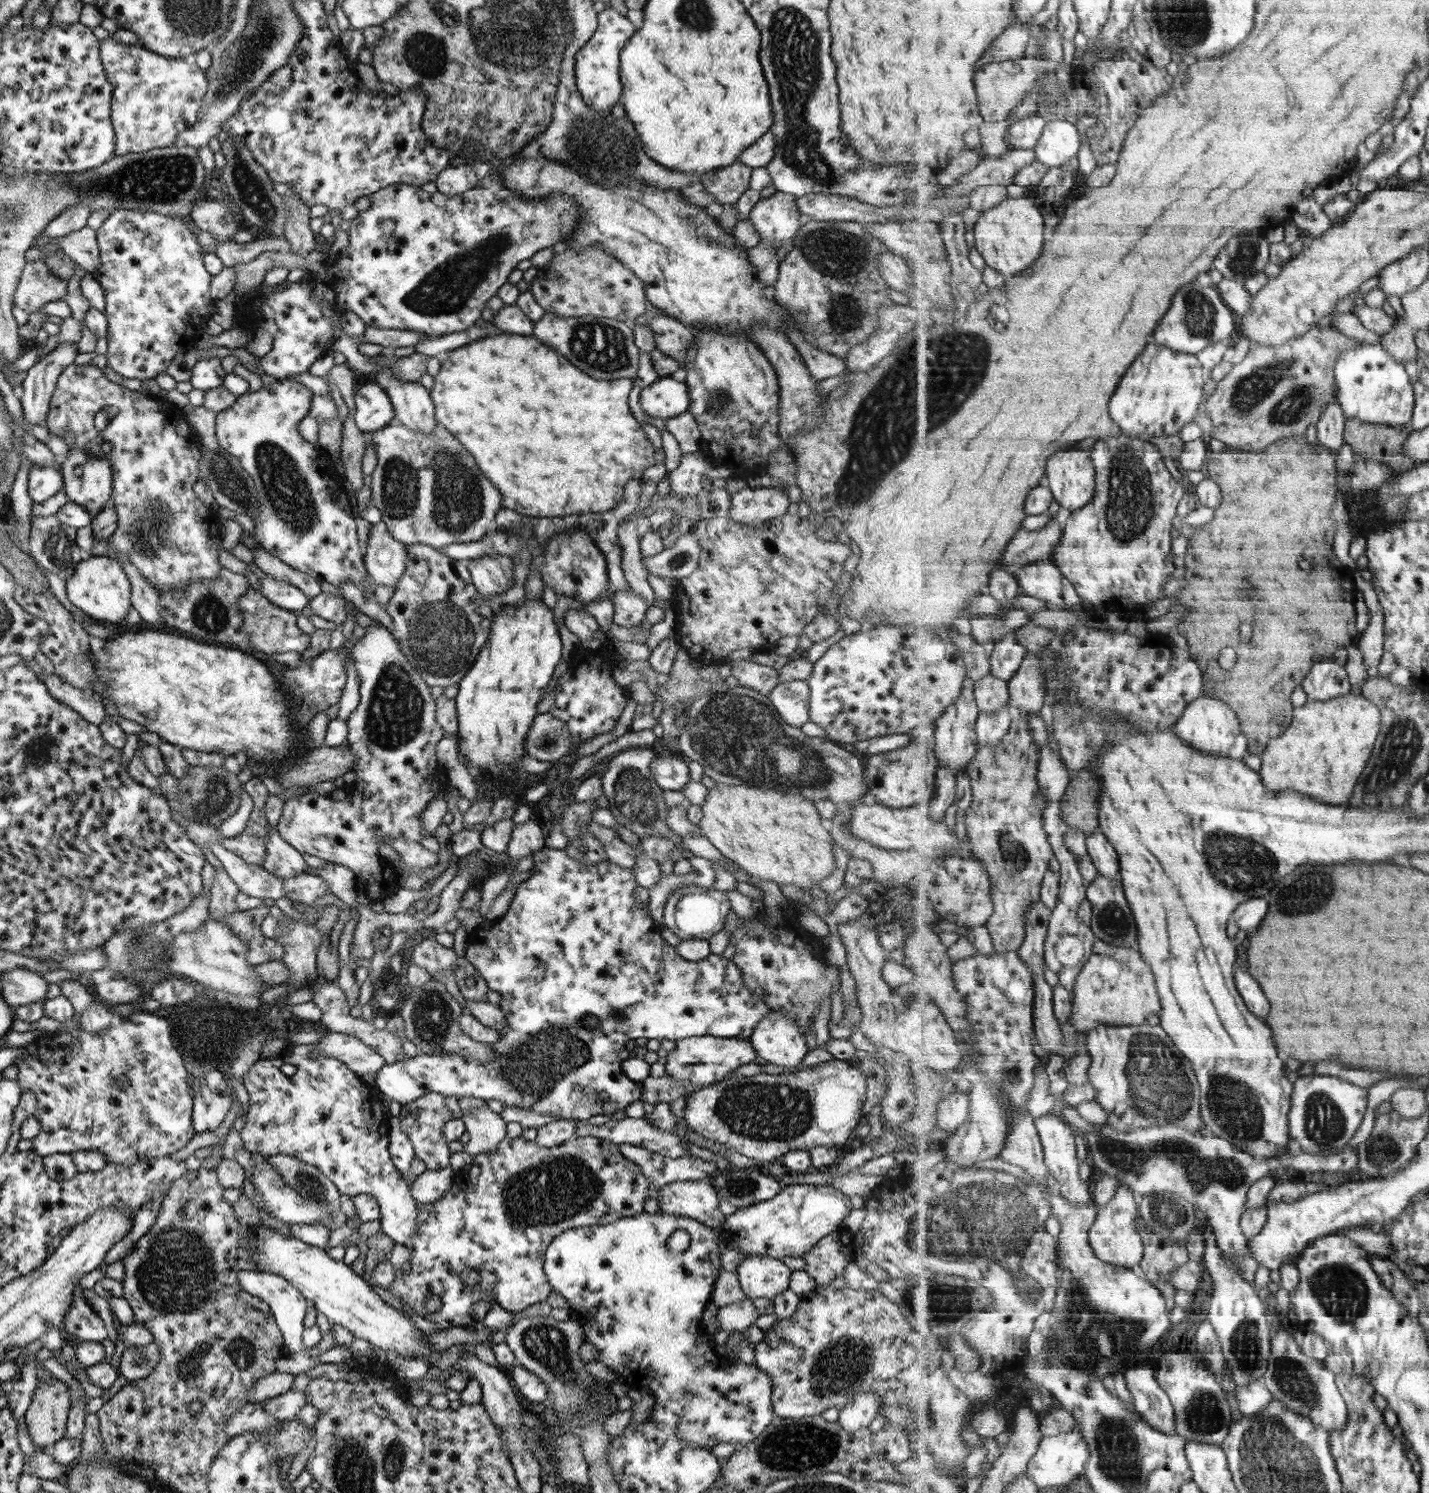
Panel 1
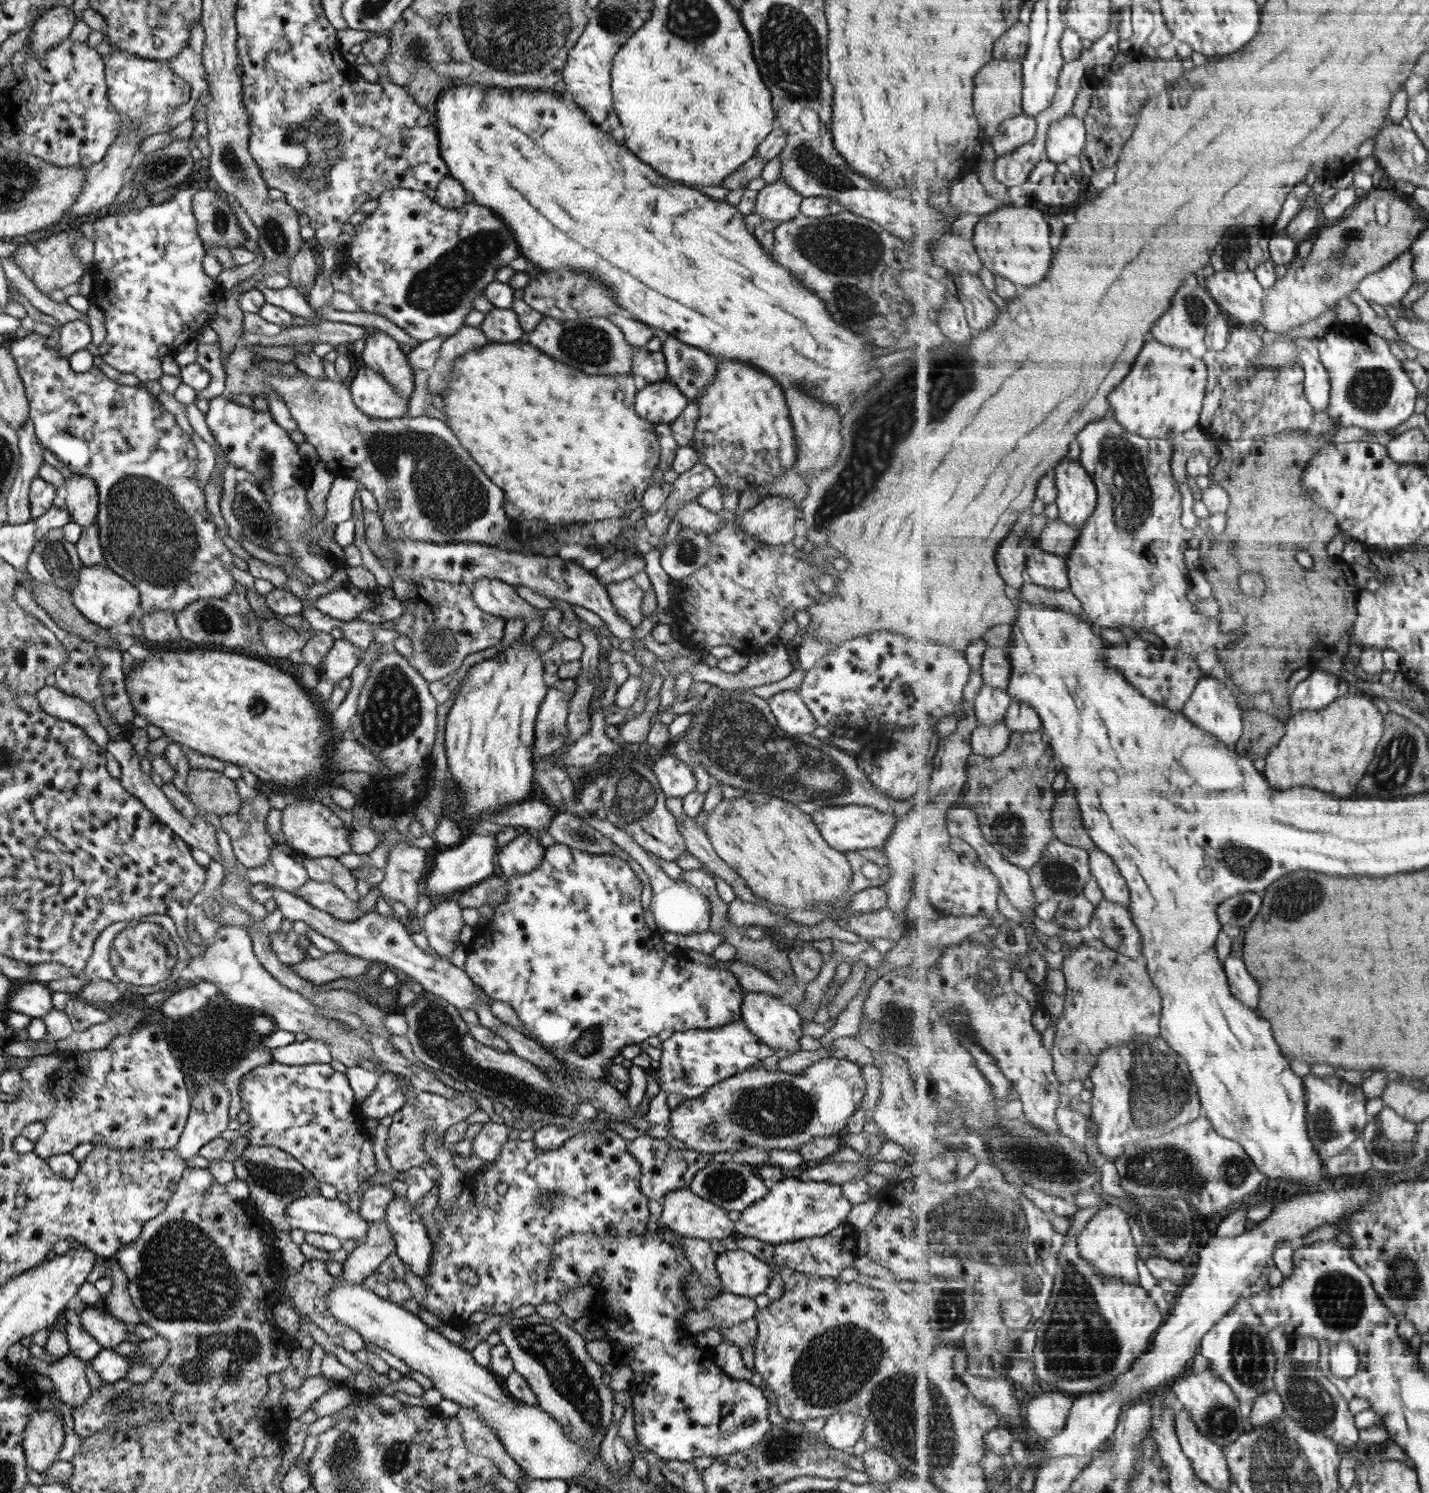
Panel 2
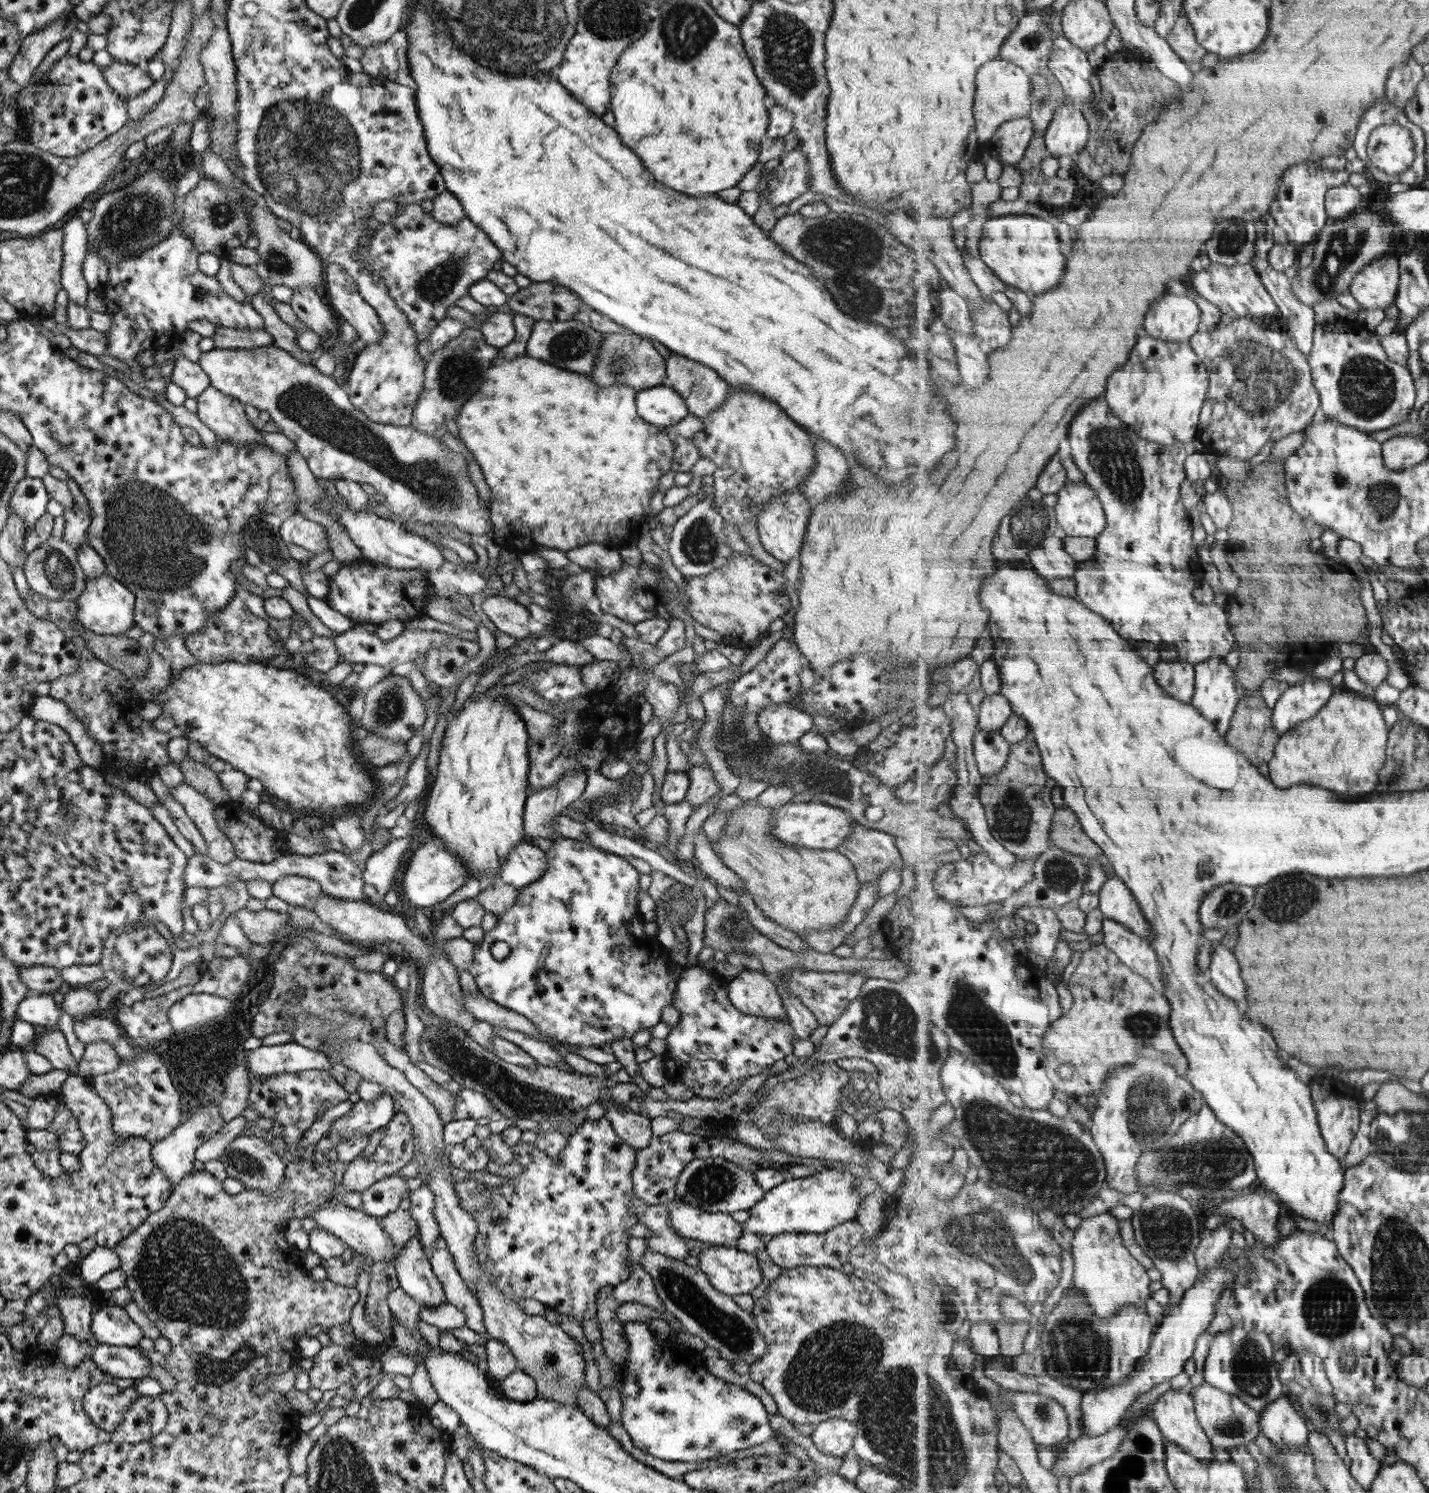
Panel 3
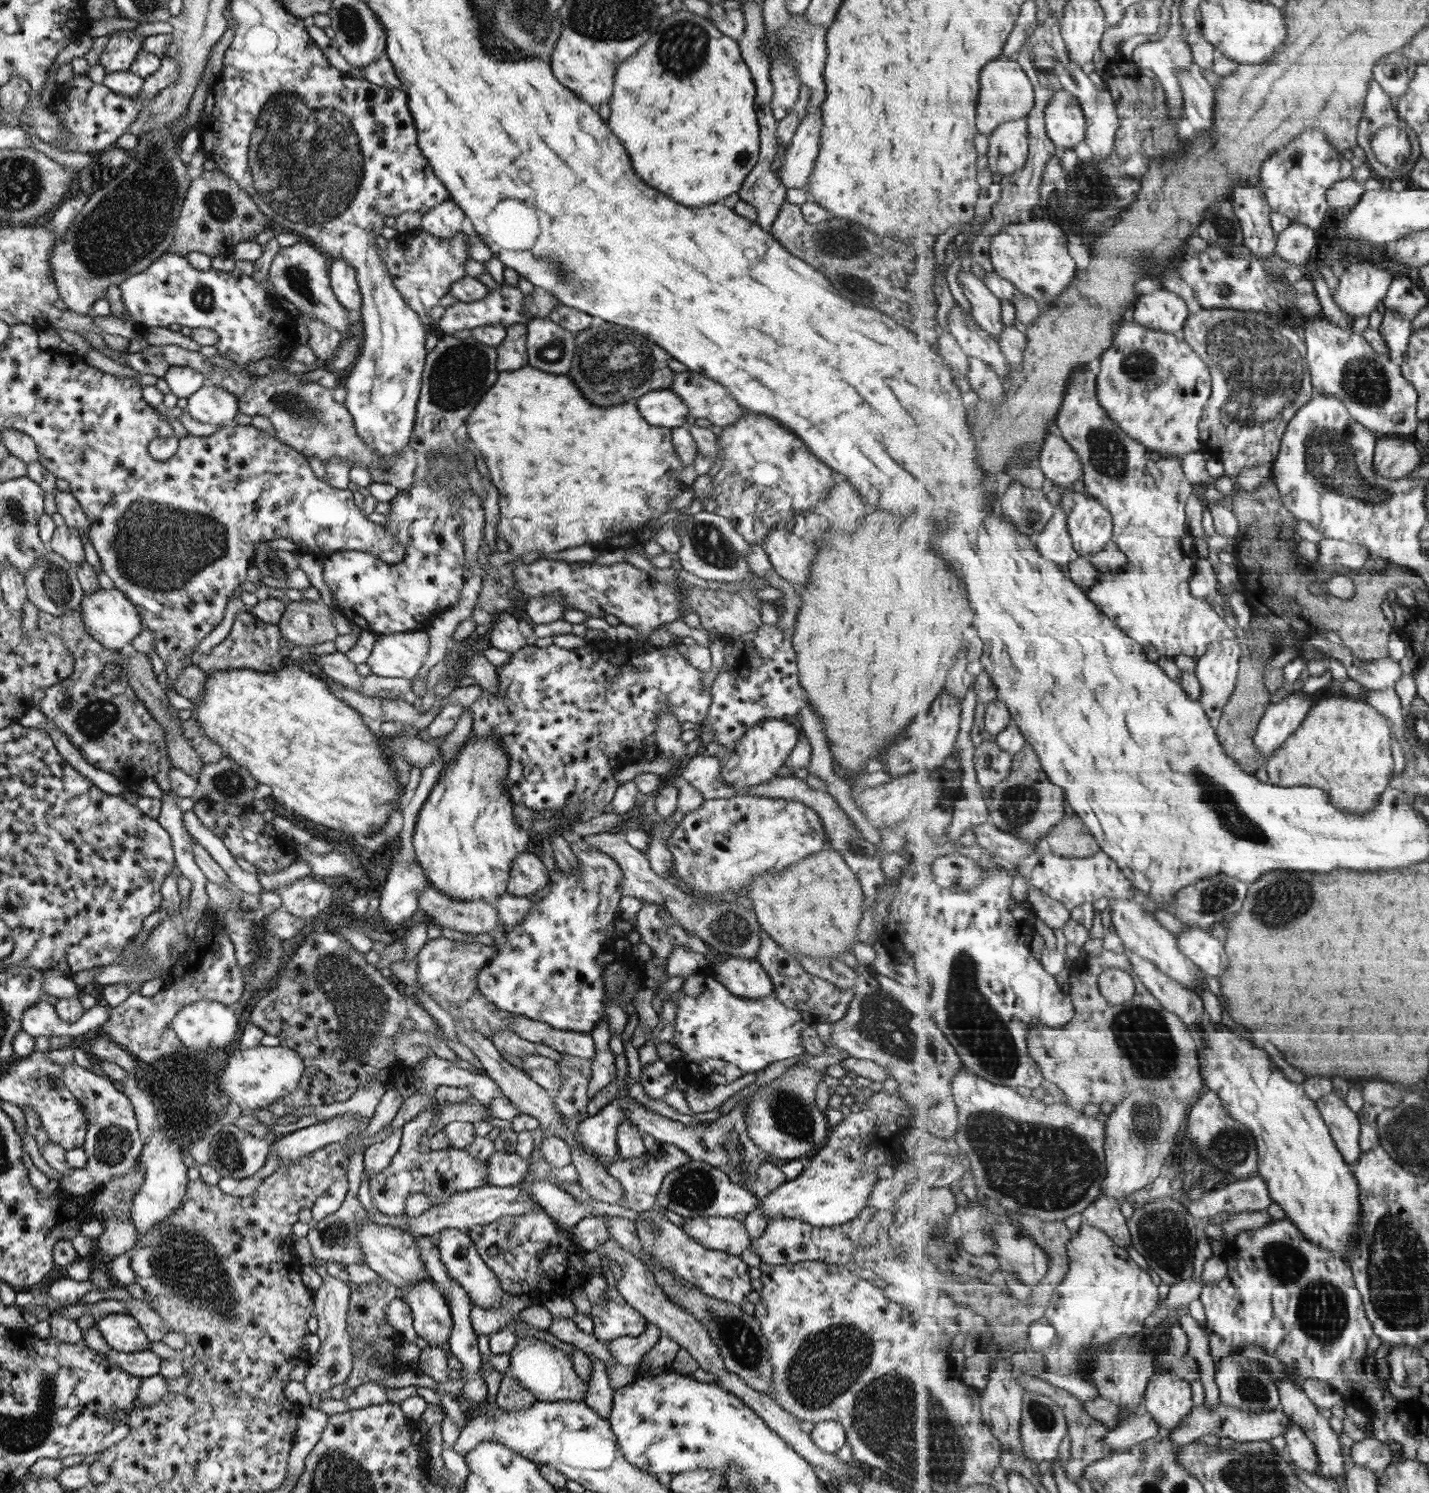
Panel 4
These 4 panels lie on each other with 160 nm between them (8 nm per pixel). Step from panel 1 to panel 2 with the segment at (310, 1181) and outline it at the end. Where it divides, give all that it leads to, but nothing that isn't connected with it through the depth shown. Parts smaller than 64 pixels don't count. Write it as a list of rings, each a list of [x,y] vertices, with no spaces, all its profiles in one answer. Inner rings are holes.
[[[246,1145],[240,1156],[241,1158],[233,1160],[233,1171],[235,1177],[245,1182],[249,1189],[249,1204],[269,1221],[274,1233],[281,1230],[290,1231],[291,1228],[285,1222],[285,1208],[299,1198],[317,1195],[317,1180],[294,1157],[272,1146]]]

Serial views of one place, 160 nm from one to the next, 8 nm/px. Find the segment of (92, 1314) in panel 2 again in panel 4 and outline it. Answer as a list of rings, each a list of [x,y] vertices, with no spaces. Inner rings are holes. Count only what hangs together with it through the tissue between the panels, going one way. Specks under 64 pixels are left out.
[[[107,1314],[95,1322],[94,1328],[113,1350],[135,1352],[147,1348],[147,1337],[131,1316]]]

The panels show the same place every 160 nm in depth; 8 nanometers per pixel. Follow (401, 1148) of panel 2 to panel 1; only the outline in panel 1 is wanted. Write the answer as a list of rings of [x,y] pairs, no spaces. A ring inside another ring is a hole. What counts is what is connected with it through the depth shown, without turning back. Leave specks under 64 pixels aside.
[[[434,1092],[425,1093],[400,1106],[398,1115],[400,1129],[411,1142],[415,1158],[425,1164],[426,1170],[440,1170],[448,1166],[450,1152],[447,1142],[443,1138],[442,1128],[446,1122],[453,1118],[455,1118],[454,1114],[445,1106],[443,1097]]]

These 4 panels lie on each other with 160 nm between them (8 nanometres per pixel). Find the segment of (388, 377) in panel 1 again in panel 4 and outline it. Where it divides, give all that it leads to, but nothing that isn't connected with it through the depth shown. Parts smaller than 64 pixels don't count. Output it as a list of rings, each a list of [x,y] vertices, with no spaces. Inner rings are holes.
[[[333,260],[329,264],[328,278],[330,288],[341,306],[347,311],[360,310],[360,292],[356,284],[353,268],[342,260]]]

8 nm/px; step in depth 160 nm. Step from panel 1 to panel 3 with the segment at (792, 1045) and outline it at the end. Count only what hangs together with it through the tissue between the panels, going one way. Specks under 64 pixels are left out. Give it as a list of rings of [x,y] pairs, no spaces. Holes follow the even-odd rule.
[[[741,969],[741,974],[726,980],[725,985],[726,996],[739,1012],[769,1021],[787,1020],[775,985],[765,974]]]

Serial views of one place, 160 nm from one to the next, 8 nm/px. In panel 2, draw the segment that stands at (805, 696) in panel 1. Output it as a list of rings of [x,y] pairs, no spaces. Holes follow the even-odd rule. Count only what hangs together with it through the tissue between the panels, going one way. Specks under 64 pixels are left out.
[[[796,691],[777,692],[767,698],[766,702],[777,721],[777,727],[783,730],[786,736],[809,735],[817,727]]]

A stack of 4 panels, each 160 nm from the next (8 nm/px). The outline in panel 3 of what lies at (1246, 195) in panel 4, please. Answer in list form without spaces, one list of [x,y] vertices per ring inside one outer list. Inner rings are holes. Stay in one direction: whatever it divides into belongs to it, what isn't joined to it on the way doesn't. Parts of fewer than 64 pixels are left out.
[[[1269,213],[1261,218],[1261,220],[1255,221],[1254,224],[1257,226],[1257,242],[1255,242],[1255,249],[1257,249],[1257,251],[1253,262],[1256,272],[1261,276],[1261,280],[1265,284],[1265,287],[1268,287],[1268,291],[1272,294],[1272,297],[1278,304],[1278,307],[1280,308],[1279,311],[1284,320],[1285,330],[1287,330],[1289,336],[1297,342],[1297,348],[1309,358],[1311,352],[1313,352],[1316,329],[1316,314],[1314,308],[1296,297],[1292,286],[1292,280],[1289,279],[1289,276],[1285,276],[1283,272],[1275,270],[1275,268],[1271,266],[1271,262],[1269,262],[1270,251],[1275,247],[1273,228],[1275,228],[1276,219]]]

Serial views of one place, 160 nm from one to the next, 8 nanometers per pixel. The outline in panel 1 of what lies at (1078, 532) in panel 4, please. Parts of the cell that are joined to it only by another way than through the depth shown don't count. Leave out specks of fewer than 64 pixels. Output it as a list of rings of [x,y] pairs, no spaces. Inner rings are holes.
[[[1076,447],[1059,452],[1047,465],[1049,488],[1056,502],[1071,513],[1087,506],[1096,490],[1096,466],[1089,451]]]

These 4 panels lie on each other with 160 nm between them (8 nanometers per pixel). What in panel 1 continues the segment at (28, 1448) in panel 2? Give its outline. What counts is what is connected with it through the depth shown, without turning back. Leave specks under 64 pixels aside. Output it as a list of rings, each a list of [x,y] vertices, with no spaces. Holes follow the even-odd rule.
[[[51,1375],[51,1377],[51,1381],[47,1385],[38,1381],[31,1403],[23,1414],[23,1422],[25,1422],[33,1447],[35,1450],[43,1452],[48,1452],[56,1440],[64,1437],[67,1411],[70,1405],[68,1387],[54,1376]]]

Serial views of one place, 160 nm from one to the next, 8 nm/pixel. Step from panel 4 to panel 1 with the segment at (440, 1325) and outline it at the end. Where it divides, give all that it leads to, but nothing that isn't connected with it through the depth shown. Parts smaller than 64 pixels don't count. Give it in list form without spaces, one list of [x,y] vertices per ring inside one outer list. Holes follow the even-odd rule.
[[[313,1044],[303,1045],[288,1045],[278,1056],[271,1059],[257,1059],[240,1078],[245,1090],[248,1094],[248,1109],[246,1112],[246,1119],[243,1127],[239,1131],[240,1139],[242,1140],[242,1148],[248,1150],[253,1154],[262,1154],[265,1157],[271,1157],[271,1155],[282,1154],[292,1158],[297,1158],[301,1163],[307,1163],[313,1166],[321,1172],[332,1184],[337,1188],[339,1195],[347,1195],[350,1198],[356,1195],[367,1195],[373,1198],[376,1202],[377,1209],[379,1210],[379,1222],[381,1223],[381,1232],[385,1234],[392,1243],[402,1245],[405,1247],[411,1235],[415,1233],[415,1202],[411,1198],[410,1184],[399,1175],[399,1171],[395,1169],[391,1159],[389,1159],[389,1153],[387,1152],[388,1143],[388,1120],[390,1115],[385,1115],[381,1107],[381,1101],[379,1099],[379,1091],[367,1087],[361,1082],[359,1075],[355,1074],[352,1070],[349,1070],[344,1062],[331,1058],[328,1055],[320,1054],[315,1059],[311,1059],[308,1054],[312,1050]],[[281,1064],[292,1064],[295,1067],[295,1073],[291,1076],[286,1076],[279,1071]]]

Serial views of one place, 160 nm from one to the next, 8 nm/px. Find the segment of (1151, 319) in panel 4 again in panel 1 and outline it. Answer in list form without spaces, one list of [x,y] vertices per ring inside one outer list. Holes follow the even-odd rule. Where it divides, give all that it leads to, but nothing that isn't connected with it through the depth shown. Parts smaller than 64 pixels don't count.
[[[1193,282],[1177,292],[1177,298],[1173,299],[1172,304],[1152,337],[1159,346],[1167,346],[1183,354],[1196,355],[1216,341],[1229,339],[1231,332],[1237,328],[1233,311],[1224,303],[1220,291],[1213,284],[1202,286],[1199,282]]]

